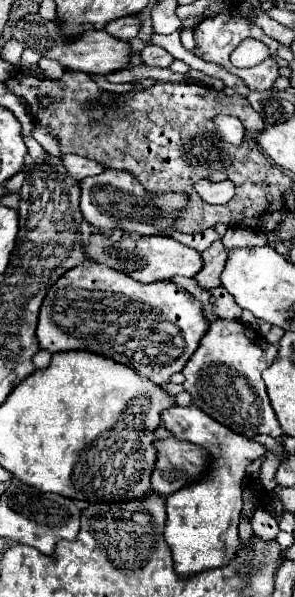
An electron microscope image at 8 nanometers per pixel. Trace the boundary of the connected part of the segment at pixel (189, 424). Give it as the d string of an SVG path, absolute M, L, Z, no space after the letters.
M173 406L163 414L163 426L173 432L175 438L193 442L203 446L213 454L213 468L209 468L209 478L187 488L181 492L173 492L165 498L167 508L167 524L165 524L165 542L171 548L173 568L179 576L189 578L193 574L221 568L225 566L241 548L237 526L239 514L243 508L241 498L241 482L247 476L247 466L253 460L267 456L267 448L255 440L249 440L241 434L235 434L227 426L219 424L211 416L207 416L197 406Z

